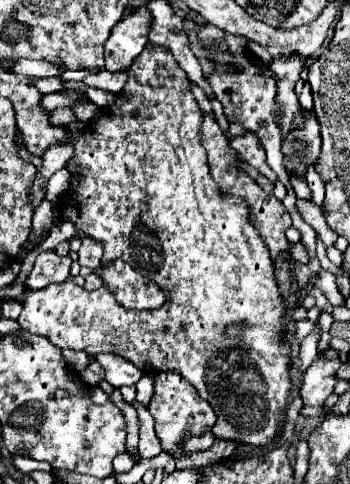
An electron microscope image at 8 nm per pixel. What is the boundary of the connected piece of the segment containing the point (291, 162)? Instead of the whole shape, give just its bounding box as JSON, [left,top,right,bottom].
[282,111,322,177]

